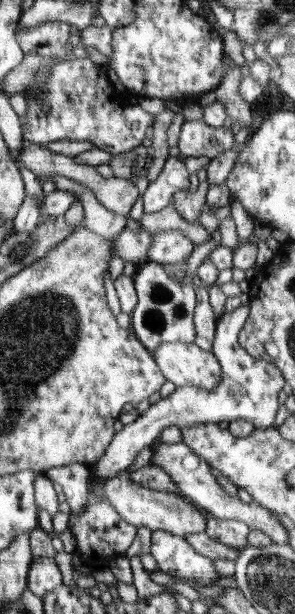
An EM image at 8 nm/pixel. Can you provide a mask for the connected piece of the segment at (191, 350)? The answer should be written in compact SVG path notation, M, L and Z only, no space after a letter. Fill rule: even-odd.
M162 344L153 353L165 377L176 387L187 385L213 391L221 381L220 361L196 344Z

